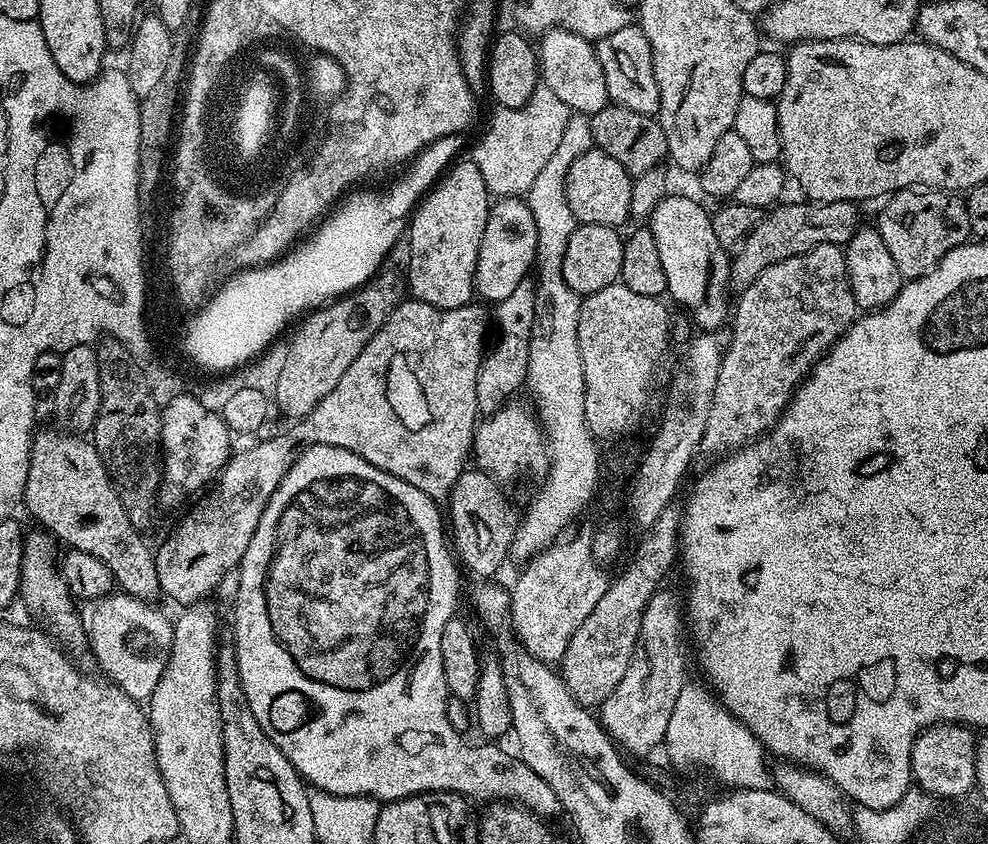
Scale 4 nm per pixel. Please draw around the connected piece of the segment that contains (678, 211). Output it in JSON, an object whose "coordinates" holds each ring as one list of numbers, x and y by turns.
{"coordinates":[[669,194,663,196,652,208,650,227,654,234,654,243,658,245,658,258,662,258,662,270,666,274,668,283,667,295,673,296,684,308,692,311,690,320,704,332,716,332,720,327,725,327,730,316,730,300,728,304,728,292,730,293,730,256,718,242,714,235,714,226,709,209,704,209,696,200,688,196,675,196]]}

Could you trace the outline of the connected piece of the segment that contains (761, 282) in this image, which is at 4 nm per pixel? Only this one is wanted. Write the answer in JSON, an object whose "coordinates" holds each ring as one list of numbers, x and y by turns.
{"coordinates":[[823,244,806,254,772,264,762,270,762,274,758,274,752,285,743,289,739,296,740,301,737,304,735,301,734,315,730,320,732,337,726,340,718,370,718,386,714,386,710,418,706,418,706,430,700,443,700,452,711,458,723,458,729,455,730,450,743,448,767,434,780,420,805,376,835,346,858,316,848,281,844,249,838,244]]}

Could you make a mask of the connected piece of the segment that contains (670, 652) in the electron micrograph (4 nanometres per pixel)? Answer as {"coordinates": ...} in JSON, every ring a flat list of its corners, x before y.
{"coordinates":[[661,590,656,592,642,614,640,627,640,643,632,656,626,674,622,674,622,682,614,686,614,694,599,705,598,719,608,737,626,754,646,756,663,745,666,728,670,722,670,713,674,710,674,702,678,702,678,694,682,694,682,686,686,682,684,676,684,636,686,640,686,612,682,607,682,596,676,592]]}

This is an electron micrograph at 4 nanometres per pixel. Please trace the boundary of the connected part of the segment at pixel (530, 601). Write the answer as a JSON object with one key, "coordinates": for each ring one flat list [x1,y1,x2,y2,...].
{"coordinates":[[591,531,580,532,577,536,571,536,552,544,527,561,521,567,524,569,521,570,516,585,510,588,512,630,515,632,517,640,523,644,524,649,531,656,549,666,559,665,563,661,570,638,574,638,574,632,578,630,578,626,582,626,582,622,586,622,590,610,594,610,594,606,598,606,598,601,602,599,602,594,606,594,610,583,610,576,603,572,605,569,596,562,595,556,591,552,593,533]]}

